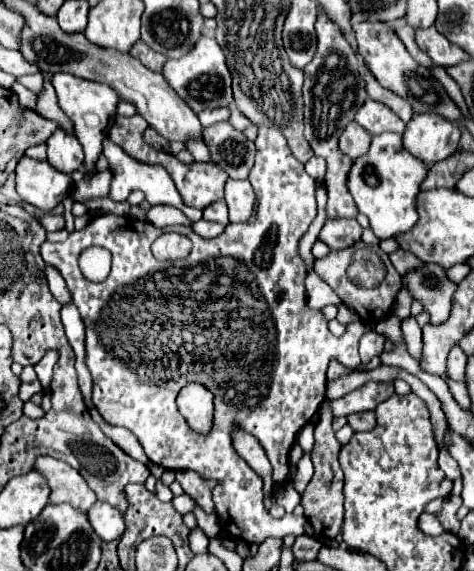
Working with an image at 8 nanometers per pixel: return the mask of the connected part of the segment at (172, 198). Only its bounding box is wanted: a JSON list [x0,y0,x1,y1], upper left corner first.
[104,137,202,221]

